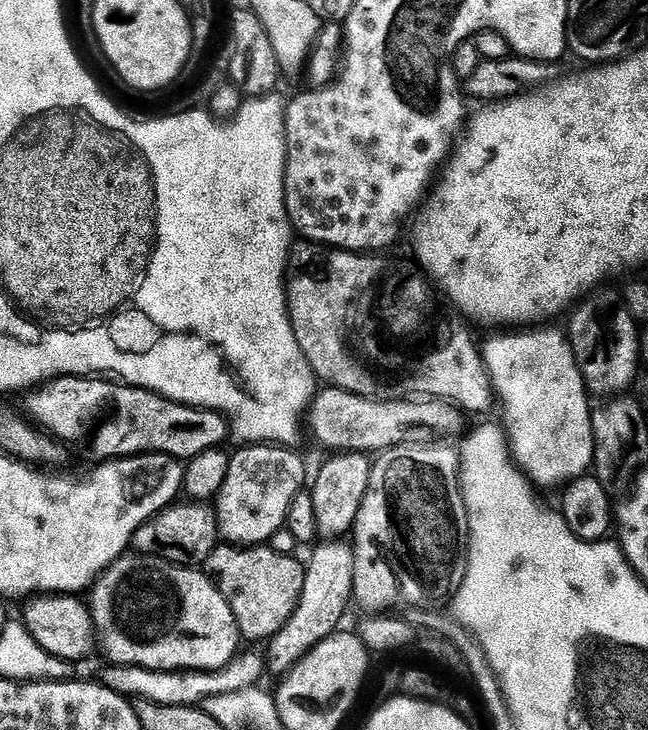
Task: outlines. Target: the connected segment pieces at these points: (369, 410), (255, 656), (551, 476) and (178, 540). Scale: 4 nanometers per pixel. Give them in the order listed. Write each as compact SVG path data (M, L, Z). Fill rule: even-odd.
M331 386L317 391L306 413L306 428L324 448L333 448L336 454L363 452L383 454L399 444L413 443L412 428L420 432L432 432L436 436L447 436L463 426L465 417L461 409L446 400L368 400L365 396L355 396L341 388Z
M241 651L228 665L217 672L199 670L181 670L179 672L156 672L153 668L130 668L121 664L107 669L106 683L110 690L120 696L158 702L162 706L182 706L195 708L203 705L204 700L216 695L234 694L235 691L257 687L261 683L260 675L265 675L266 660L256 652Z
M536 326L533 332L520 332L517 336L492 336L482 344L482 355L488 375L492 377L498 412L500 408L499 419L516 467L537 489L560 490L580 479L593 467L596 447L592 437L592 408L588 404L590 393L584 387L584 376L580 373L572 346L561 329L559 332L556 328L544 327L548 326Z
M173 502L162 512L151 516L132 535L131 547L144 556L158 556L173 564L200 566L218 546L220 527L216 524L216 509L204 502Z

